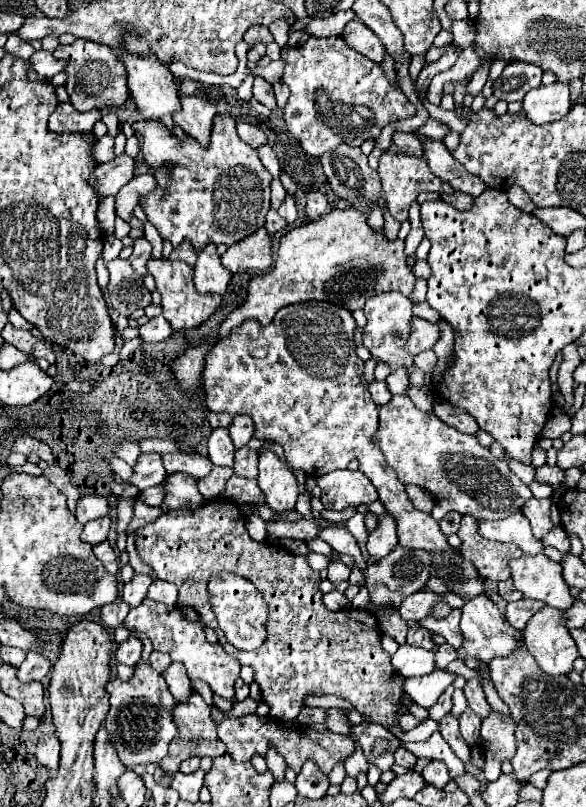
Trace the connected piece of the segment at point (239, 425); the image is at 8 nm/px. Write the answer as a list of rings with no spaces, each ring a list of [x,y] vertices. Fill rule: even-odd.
[[[236,415],[234,421],[232,421],[232,425],[228,427],[228,431],[230,431],[230,437],[232,437],[234,447],[236,449],[242,449],[254,437],[252,435],[254,423],[252,423],[252,419],[248,415]]]

